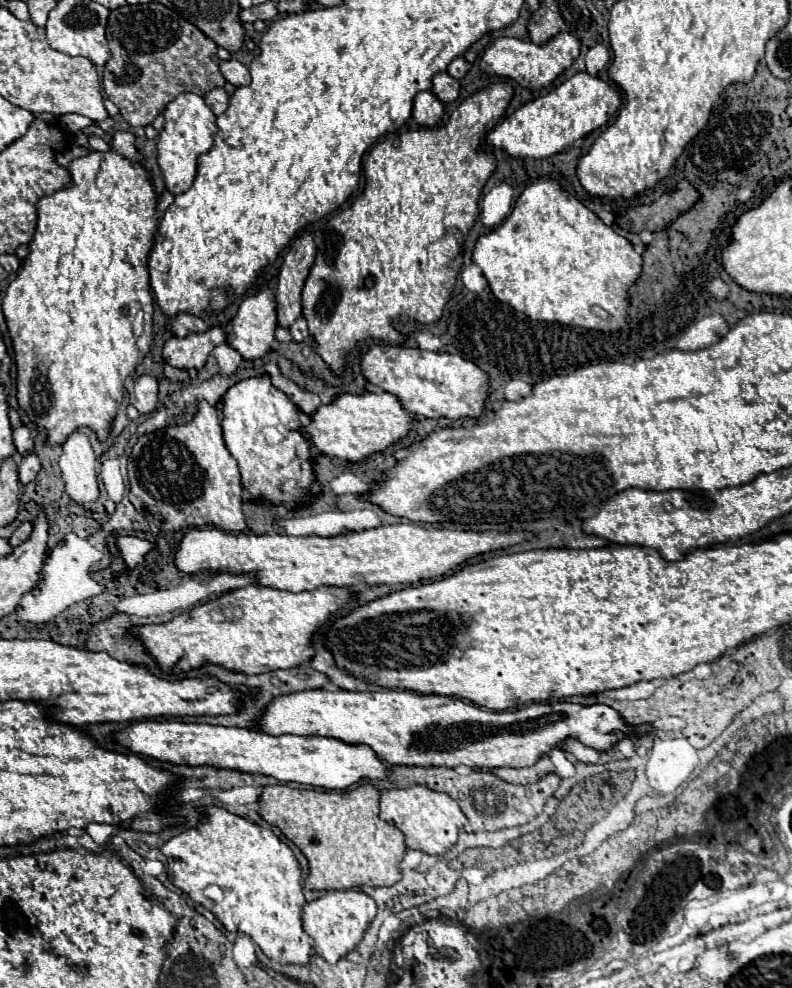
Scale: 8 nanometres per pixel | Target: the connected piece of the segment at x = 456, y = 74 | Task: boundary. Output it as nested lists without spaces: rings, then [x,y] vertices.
[[[459,56],[459,58],[455,58],[455,60],[449,64],[447,74],[453,76],[455,80],[461,80],[461,78],[467,74],[469,66],[471,66],[471,64],[467,64],[467,60],[463,60],[463,56]]]

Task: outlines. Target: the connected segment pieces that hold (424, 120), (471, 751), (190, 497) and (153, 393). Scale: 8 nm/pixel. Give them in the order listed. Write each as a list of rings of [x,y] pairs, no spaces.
[[[419,92],[415,96],[415,104],[413,104],[413,120],[419,126],[425,128],[433,128],[439,124],[443,116],[443,104],[437,100],[437,96],[433,92]]]
[[[305,690],[297,694],[287,694],[275,698],[265,716],[259,722],[259,728],[267,734],[317,734],[317,736],[333,736],[347,744],[367,744],[371,746],[381,760],[389,764],[401,766],[449,766],[455,768],[465,764],[469,768],[523,768],[533,766],[543,754],[553,748],[559,748],[567,738],[573,738],[593,750],[609,752],[623,738],[639,738],[641,732],[637,726],[631,726],[623,720],[623,716],[607,704],[573,704],[559,701],[555,704],[529,704],[517,710],[493,712],[479,708],[471,702],[463,702],[459,698],[449,696],[421,696],[407,690],[387,690],[387,692],[349,692],[349,690]]]
[[[199,400],[197,414],[189,424],[167,426],[143,436],[129,456],[129,500],[139,514],[149,522],[153,520],[153,524],[163,532],[179,532],[197,526],[215,526],[223,532],[243,532],[245,516],[241,512],[241,494],[243,486],[239,468],[223,442],[219,412],[205,400]]]
[[[139,376],[135,380],[135,392],[131,398],[131,404],[141,414],[151,414],[157,408],[157,380],[153,376]]]

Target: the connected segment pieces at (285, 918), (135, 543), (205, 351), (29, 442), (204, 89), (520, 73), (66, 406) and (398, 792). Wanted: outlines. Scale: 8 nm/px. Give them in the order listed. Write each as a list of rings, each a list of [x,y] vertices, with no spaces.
[[[209,806],[203,810],[207,812],[207,820],[203,824],[193,830],[181,832],[161,846],[161,852],[167,856],[167,874],[171,882],[181,888],[193,902],[213,912],[215,918],[225,926],[225,930],[247,934],[273,962],[307,966],[313,956],[313,940],[305,934],[301,926],[305,896],[295,854],[271,830],[265,830],[251,820],[243,820],[241,816],[235,816],[225,808],[217,806]]]
[[[119,536],[117,548],[121,550],[121,556],[127,562],[127,566],[137,566],[143,562],[145,554],[155,548],[155,544],[149,540],[141,540],[137,536]]]
[[[213,326],[203,334],[191,334],[185,338],[173,336],[163,346],[163,360],[173,368],[201,370],[211,350],[223,342],[225,342],[225,332],[221,326]]]
[[[19,426],[17,430],[13,430],[13,444],[21,456],[25,456],[33,450],[33,438],[35,438],[35,428]]]
[[[125,4],[117,10],[111,10],[107,22],[107,40],[111,48],[111,60],[105,64],[103,70],[103,90],[107,98],[119,108],[121,116],[129,126],[147,126],[155,120],[155,116],[179,94],[195,92],[205,96],[213,88],[223,88],[227,82],[219,72],[219,58],[217,58],[217,44],[207,40],[199,28],[183,20],[177,12],[165,8],[163,4]]]
[[[567,32],[551,38],[545,46],[537,46],[529,40],[517,40],[517,38],[503,36],[503,38],[497,38],[485,50],[485,54],[479,62],[479,68],[481,68],[483,76],[495,74],[501,78],[511,78],[523,88],[539,90],[539,88],[551,84],[559,74],[563,74],[573,64],[573,60],[579,56],[579,50],[581,50],[581,42]]]
[[[115,132],[113,134],[113,152],[91,152],[89,156],[77,158],[71,162],[71,184],[67,188],[53,192],[51,196],[43,196],[37,202],[37,230],[29,244],[29,256],[23,260],[17,278],[9,284],[7,294],[3,298],[3,314],[9,330],[9,338],[13,344],[15,366],[17,366],[17,402],[21,410],[27,414],[29,424],[47,430],[47,444],[63,444],[69,434],[79,428],[91,428],[97,434],[97,440],[105,440],[111,430],[111,422],[117,416],[119,404],[123,400],[123,382],[127,376],[135,372],[141,360],[149,354],[153,332],[151,332],[151,316],[154,312],[154,298],[149,288],[149,270],[147,270],[147,256],[153,248],[155,232],[159,226],[157,220],[157,196],[151,184],[147,170],[141,166],[141,154],[135,148],[135,136],[131,132]]]
[[[411,786],[411,788],[391,788],[381,794],[381,812],[379,816],[399,828],[405,834],[405,844],[411,850],[419,850],[425,854],[443,854],[457,842],[459,830],[467,824],[465,814],[461,812],[459,804],[443,794],[433,792],[425,786]]]

